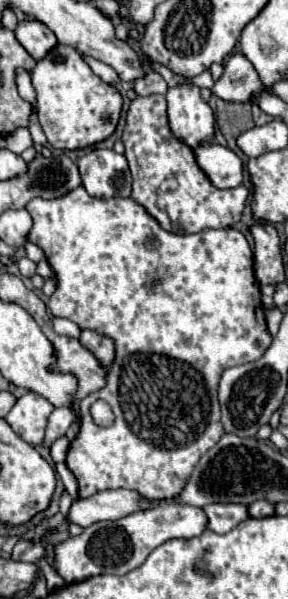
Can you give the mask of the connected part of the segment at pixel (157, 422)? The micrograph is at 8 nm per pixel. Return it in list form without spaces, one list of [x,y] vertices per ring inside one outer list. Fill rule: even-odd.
[[[82,186],[76,188],[76,192],[62,196],[60,200],[36,198],[26,206],[26,210],[32,216],[32,228],[26,238],[28,238],[28,242],[32,242],[44,250],[46,260],[56,274],[56,292],[50,296],[48,308],[52,310],[54,316],[68,318],[68,320],[76,322],[80,326],[80,330],[96,330],[98,334],[108,336],[116,346],[116,358],[106,376],[106,386],[100,388],[98,392],[92,392],[90,396],[86,396],[80,402],[80,412],[82,412],[80,432],[76,434],[76,438],[72,440],[70,450],[68,450],[66,466],[78,480],[80,498],[88,498],[100,490],[116,490],[116,488],[134,490],[150,504],[160,504],[162,500],[178,498],[180,492],[184,490],[184,486],[188,484],[188,478],[190,478],[194,466],[198,464],[198,460],[202,458],[202,454],[208,452],[208,448],[212,448],[226,434],[222,420],[220,420],[220,404],[218,404],[218,396],[216,396],[218,380],[220,380],[222,372],[226,368],[232,368],[238,364],[260,360],[272,342],[272,336],[270,336],[266,320],[264,320],[264,308],[262,308],[262,300],[260,300],[260,284],[252,272],[252,264],[254,264],[252,256],[254,254],[252,254],[248,240],[244,238],[244,234],[240,234],[234,228],[202,230],[196,234],[172,234],[172,232],[166,232],[164,228],[160,228],[156,224],[156,220],[152,220],[152,216],[148,216],[148,212],[144,212],[144,208],[140,208],[140,204],[136,204],[132,198],[108,198],[108,200],[94,198]],[[98,398],[112,404],[112,410],[116,414],[114,424],[108,428],[96,426],[90,416],[90,406]]]

